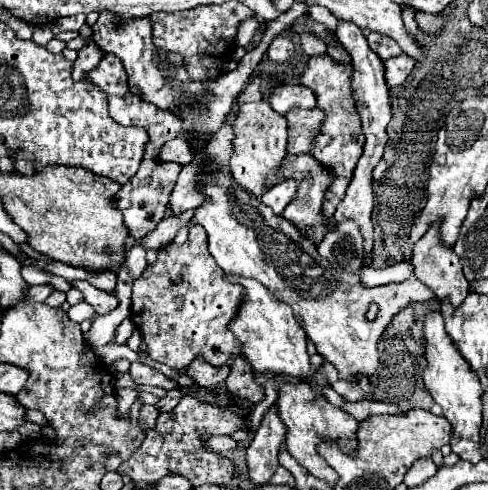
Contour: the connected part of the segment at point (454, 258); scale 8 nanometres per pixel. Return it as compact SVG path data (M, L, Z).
M438 225L430 227L428 233L416 243L414 247L414 255L412 255L412 265L414 265L414 275L418 275L418 279L430 287L434 291L434 299L442 301L442 299L450 299L452 307L460 307L460 303L466 299L468 295L468 281L462 273L462 265L458 255L454 255L452 249L446 249L440 243L440 235L438 235Z

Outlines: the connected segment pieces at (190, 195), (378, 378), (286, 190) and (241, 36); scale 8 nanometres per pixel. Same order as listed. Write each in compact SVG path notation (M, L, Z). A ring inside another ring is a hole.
M198 159L188 163L176 181L176 187L170 195L170 209L172 209L172 217L188 211L188 209L196 209L202 205L202 193L198 193L196 189L196 181L198 181L198 173L200 173L200 165Z
M426 301L426 303L414 303L410 307L404 307L402 313L398 313L398 317L394 317L394 321L388 327L386 335L382 335L380 341L378 341L380 367L370 377L372 391L376 393L376 397L380 401L396 403L404 411L410 411L410 409L430 409L434 405L434 399L430 397L430 393L426 391L426 387L422 383L422 371L426 367L426 357L424 357L426 339L422 335L422 319L432 309L440 309L440 303Z
M286 179L286 181L274 185L270 191L266 191L266 195L262 195L262 203L272 207L276 215L282 215L284 207L294 199L296 187L298 187L298 183L294 179Z
M256 17L244 19L238 27L240 27L240 29L238 29L238 35L236 35L236 43L242 45L242 47L246 47L246 45L252 41L252 37L254 37L254 33L256 33L256 29L258 29L258 19L256 19Z

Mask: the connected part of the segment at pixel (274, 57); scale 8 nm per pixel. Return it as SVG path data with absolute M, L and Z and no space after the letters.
M282 35L274 37L274 41L272 41L270 47L268 47L268 57L270 57L270 61L274 61L274 63L290 63L292 55L294 55L294 45L292 45L292 41L286 39L286 37L282 37Z

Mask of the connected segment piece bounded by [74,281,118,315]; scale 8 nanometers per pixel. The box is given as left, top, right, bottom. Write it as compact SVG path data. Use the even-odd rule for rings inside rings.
M74 281L74 287L84 295L84 301L90 303L98 315L106 315L118 307L118 299L114 295L108 295L106 291L96 289L88 281Z

